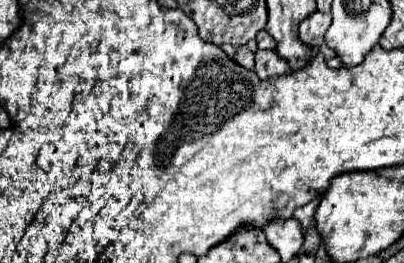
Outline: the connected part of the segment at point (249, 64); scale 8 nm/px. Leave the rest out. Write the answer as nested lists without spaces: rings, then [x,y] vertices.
[[[220,45],[222,49],[224,49],[224,53],[232,59],[232,61],[236,61],[238,65],[242,65],[242,67],[246,67],[246,69],[252,69],[255,65],[255,56],[246,45],[242,45],[242,47],[236,47],[236,45]]]

